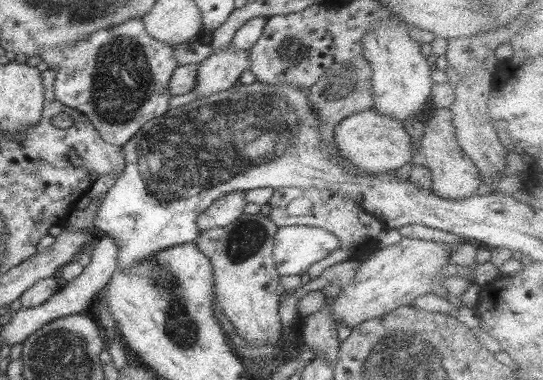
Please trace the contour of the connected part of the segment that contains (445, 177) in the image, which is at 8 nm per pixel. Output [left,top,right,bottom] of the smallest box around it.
[412,105,482,200]

